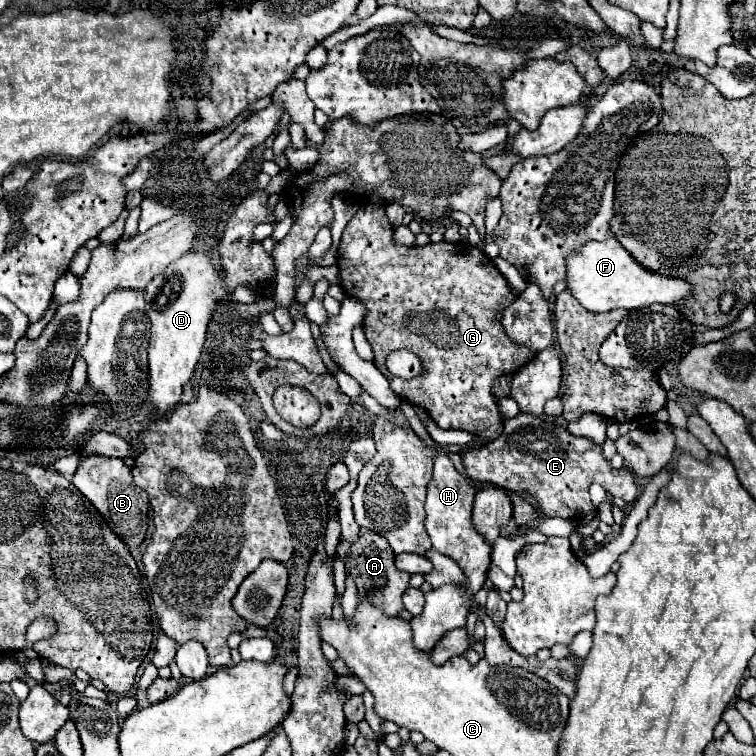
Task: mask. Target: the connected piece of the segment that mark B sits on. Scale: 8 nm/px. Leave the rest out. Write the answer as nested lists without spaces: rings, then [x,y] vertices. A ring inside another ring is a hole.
[[[97,454],[81,456],[77,472],[73,474],[73,484],[79,488],[81,494],[85,494],[91,500],[91,504],[101,512],[101,516],[107,520],[111,530],[125,540],[131,552],[141,546],[147,532],[149,498],[147,498],[147,492],[143,492],[133,484],[129,466],[125,466],[117,458],[107,458]]]

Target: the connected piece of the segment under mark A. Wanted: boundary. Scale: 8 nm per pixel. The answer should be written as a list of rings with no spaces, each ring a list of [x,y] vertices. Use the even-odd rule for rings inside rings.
[[[361,528],[357,542],[349,542],[345,538],[339,540],[337,556],[343,560],[345,570],[353,578],[353,582],[357,586],[359,600],[369,600],[375,608],[379,608],[387,616],[397,616],[403,610],[401,594],[409,586],[409,574],[395,568],[395,554],[389,548],[389,542],[381,534]]]

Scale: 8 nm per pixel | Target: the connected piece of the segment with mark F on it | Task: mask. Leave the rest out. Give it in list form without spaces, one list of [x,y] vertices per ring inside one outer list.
[[[615,236],[607,240],[587,242],[577,254],[569,256],[567,260],[567,288],[573,296],[591,312],[607,312],[613,308],[645,308],[653,302],[659,304],[677,304],[679,300],[691,294],[691,284],[685,278],[661,276],[655,270],[643,268],[637,260],[617,242]]]

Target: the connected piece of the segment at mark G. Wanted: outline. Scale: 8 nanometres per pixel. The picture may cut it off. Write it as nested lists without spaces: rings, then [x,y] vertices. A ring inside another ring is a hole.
[[[371,203],[361,206],[345,226],[339,246],[337,266],[341,270],[341,288],[347,296],[359,298],[367,306],[363,332],[375,352],[375,366],[389,378],[395,394],[399,394],[409,404],[423,406],[439,428],[467,430],[481,438],[479,444],[483,446],[503,432],[503,418],[493,394],[495,380],[505,374],[517,374],[519,368],[535,358],[535,354],[531,354],[523,344],[513,344],[513,340],[507,338],[505,328],[501,328],[501,316],[507,304],[519,294],[515,294],[493,260],[487,258],[485,252],[477,246],[471,246],[467,242],[439,242],[411,248],[395,246],[394,231],[384,208]],[[401,348],[407,348],[421,358],[427,370],[425,376],[403,380],[387,370],[385,358],[393,350]]]

